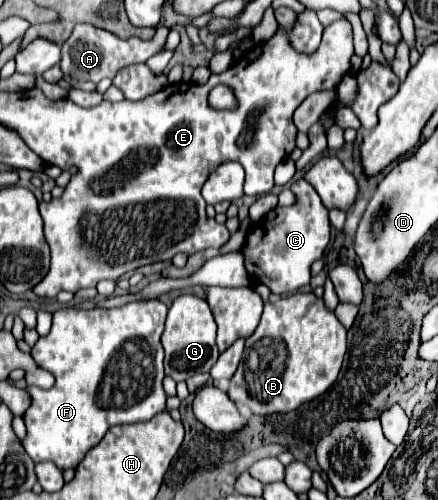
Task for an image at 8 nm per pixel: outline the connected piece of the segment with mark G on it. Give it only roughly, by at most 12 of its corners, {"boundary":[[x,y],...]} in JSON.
{"boundary":[[175,298],[161,336],[175,382],[209,372],[219,356],[203,298]]}

